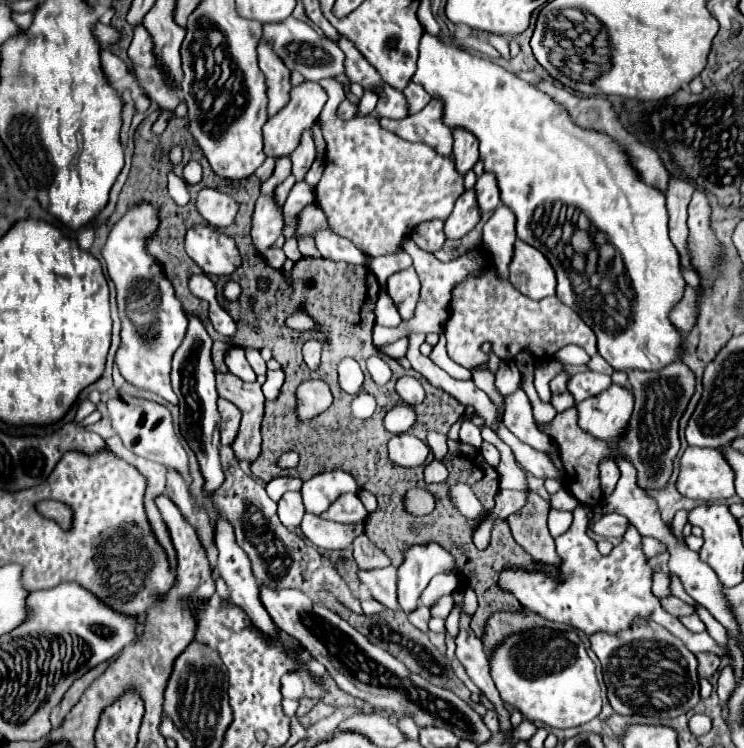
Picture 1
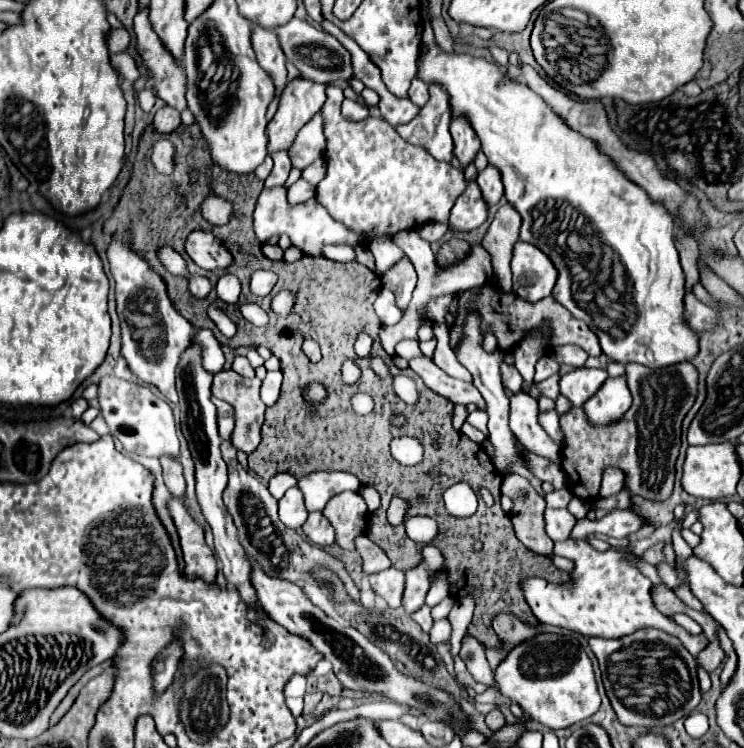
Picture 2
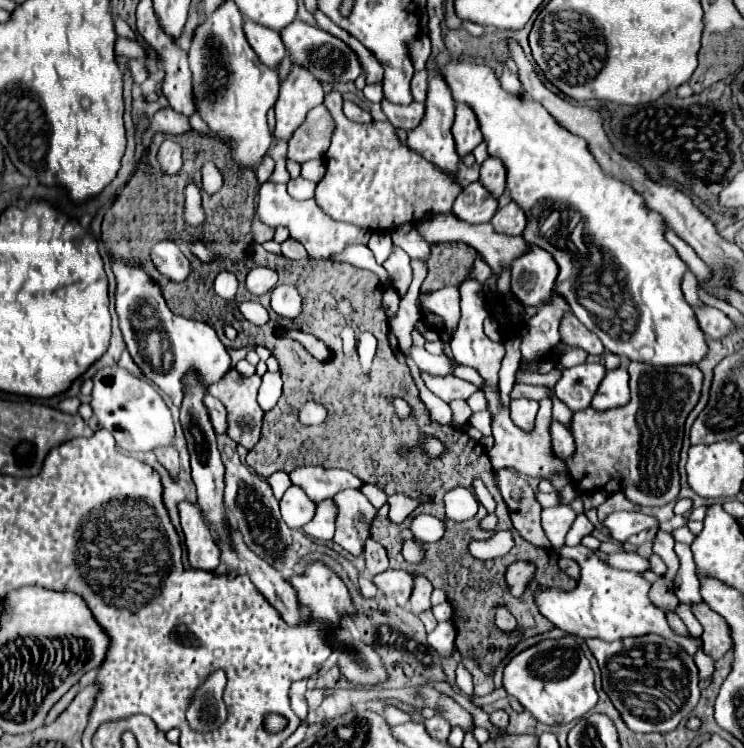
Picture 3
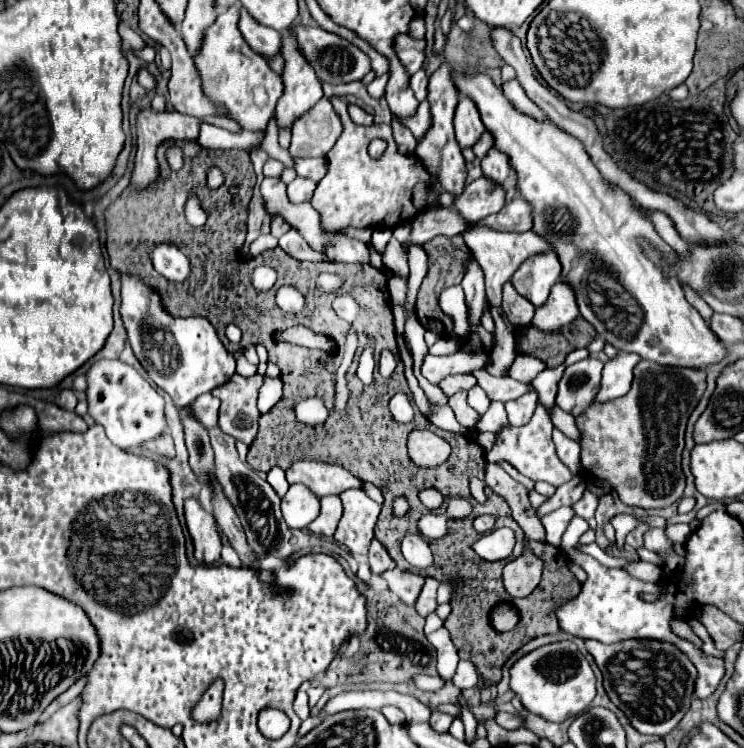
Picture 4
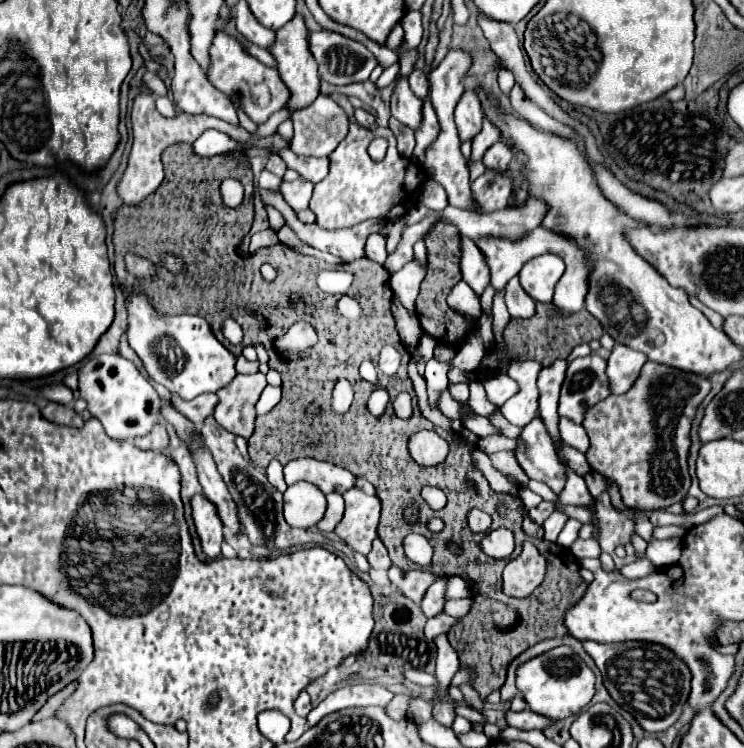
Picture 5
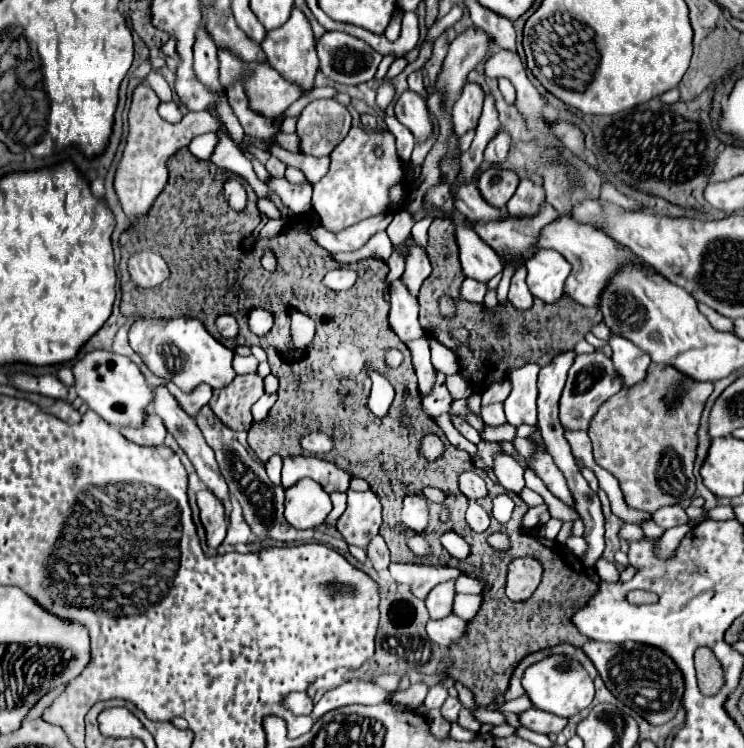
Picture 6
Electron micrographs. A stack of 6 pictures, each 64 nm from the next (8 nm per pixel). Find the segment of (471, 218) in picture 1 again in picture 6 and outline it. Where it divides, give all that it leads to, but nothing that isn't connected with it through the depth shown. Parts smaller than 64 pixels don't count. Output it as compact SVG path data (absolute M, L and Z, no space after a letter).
M490 166L482 172L478 178L478 190L482 198L492 204L494 208L506 208L506 202L512 198L518 186L518 176L512 170L506 170L502 166Z

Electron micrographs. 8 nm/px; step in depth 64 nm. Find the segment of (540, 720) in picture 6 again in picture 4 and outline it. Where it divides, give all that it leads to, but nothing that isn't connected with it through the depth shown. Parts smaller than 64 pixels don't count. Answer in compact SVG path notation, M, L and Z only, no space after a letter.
M498 712L496 714L496 724L506 728L506 730L512 730L512 728L520 728L520 716L514 716L514 714L508 714L508 712Z

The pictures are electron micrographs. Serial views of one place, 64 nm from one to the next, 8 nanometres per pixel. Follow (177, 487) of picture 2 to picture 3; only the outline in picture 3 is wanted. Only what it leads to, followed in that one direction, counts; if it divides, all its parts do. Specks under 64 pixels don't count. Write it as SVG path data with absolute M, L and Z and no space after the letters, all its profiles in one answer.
M174 446L158 448L154 454L156 454L158 462L160 462L162 466L166 466L168 474L170 474L172 478L176 478L178 472L180 472L180 462L178 462L178 452L176 452L176 448L174 448Z

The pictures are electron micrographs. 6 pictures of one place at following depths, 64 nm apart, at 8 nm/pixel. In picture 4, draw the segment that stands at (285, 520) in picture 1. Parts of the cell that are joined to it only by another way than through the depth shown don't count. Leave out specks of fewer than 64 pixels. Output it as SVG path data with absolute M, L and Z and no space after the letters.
M292 484L282 498L282 514L290 528L306 528L320 514L320 500L304 484Z

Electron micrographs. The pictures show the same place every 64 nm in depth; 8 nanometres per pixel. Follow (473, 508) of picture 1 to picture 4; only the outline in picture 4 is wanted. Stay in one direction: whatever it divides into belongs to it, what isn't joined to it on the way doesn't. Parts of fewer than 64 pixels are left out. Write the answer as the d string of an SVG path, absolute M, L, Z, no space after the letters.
M454 496L448 500L444 518L468 518L472 514L472 504L468 498L462 496Z

